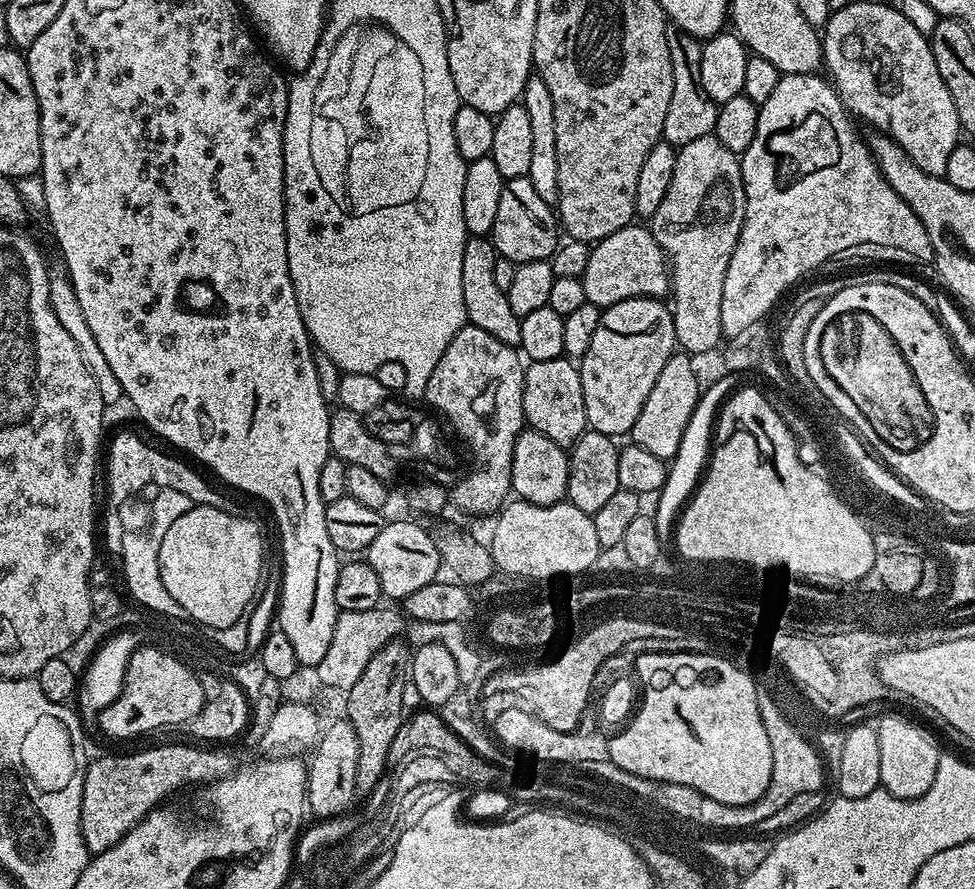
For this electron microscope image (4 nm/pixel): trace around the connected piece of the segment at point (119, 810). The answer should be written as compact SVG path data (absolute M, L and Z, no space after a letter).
M187 743L160 744L157 748L144 748L125 756L100 756L85 767L80 829L89 853L110 850L110 846L121 840L148 812L165 803L171 792L215 782L236 771L238 761L230 753Z

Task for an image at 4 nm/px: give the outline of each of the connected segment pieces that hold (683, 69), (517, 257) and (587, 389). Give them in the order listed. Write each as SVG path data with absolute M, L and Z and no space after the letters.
M672 26L668 29L668 45L670 46L670 70L674 74L674 94L670 94L670 107L666 110L666 122L664 123L664 135L662 139L668 144L676 145L677 149L695 142L697 138L713 135L716 131L716 119L718 118L718 105L702 90L698 66L702 62L703 43L689 32Z
M527 176L504 181L502 199L498 201L490 239L497 256L504 256L517 265L539 260L551 261L561 243L562 229L553 205L542 202L538 190L534 190L534 182L530 182Z
M650 296L626 298L626 302L618 302L603 309L598 330L594 330L594 338L590 342L590 350L586 350L586 354L578 360L588 428L613 438L627 437L634 422L638 422L638 414L642 411L642 405L645 404L655 380L658 379L658 373L662 371L662 366L666 366L666 362L670 362L677 348L672 309L663 299Z

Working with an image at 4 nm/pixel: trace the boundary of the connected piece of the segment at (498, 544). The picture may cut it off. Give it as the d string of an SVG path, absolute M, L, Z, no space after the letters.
M516 498L505 503L495 520L490 547L492 561L501 573L525 576L522 577L525 581L537 582L551 576L576 576L579 572L594 569L601 551L598 533L594 531L591 515L578 510L578 506L567 502L534 506Z

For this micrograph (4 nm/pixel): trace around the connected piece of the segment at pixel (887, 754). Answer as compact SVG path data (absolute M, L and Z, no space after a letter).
M884 716L875 725L880 747L882 774L880 783L883 791L894 798L913 800L924 796L934 786L934 774L938 774L938 762L942 755L940 744L920 724L904 716Z

